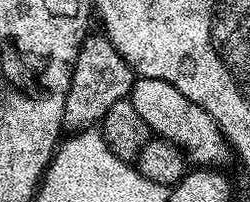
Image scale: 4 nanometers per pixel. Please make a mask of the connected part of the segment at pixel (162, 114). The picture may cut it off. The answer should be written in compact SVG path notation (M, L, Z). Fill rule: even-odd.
M137 77L135 83L132 84L130 99L134 103L134 111L138 111L142 119L146 119L149 130L157 138L164 138L175 144L193 166L223 166L224 156L229 156L230 153L230 146L224 140L224 132L219 129L209 113L202 111L198 103L186 99L186 95L178 91L178 87L162 79Z

